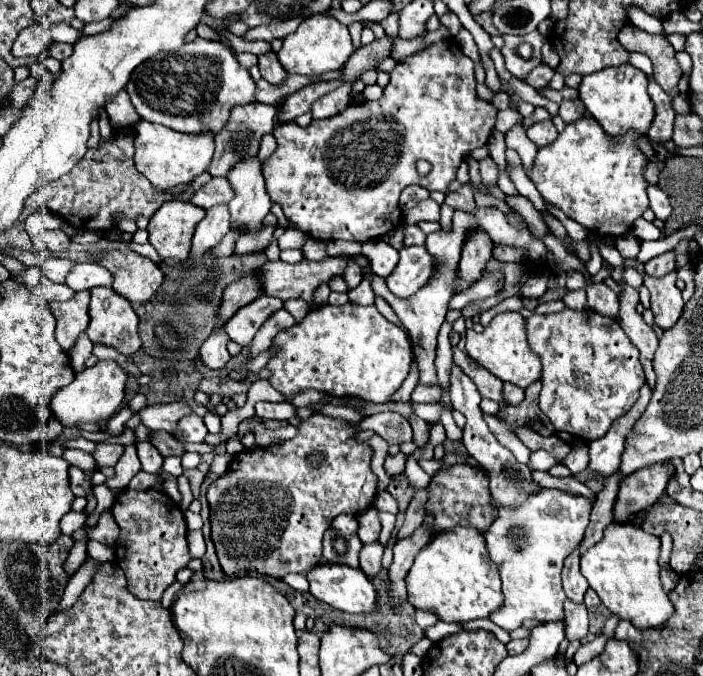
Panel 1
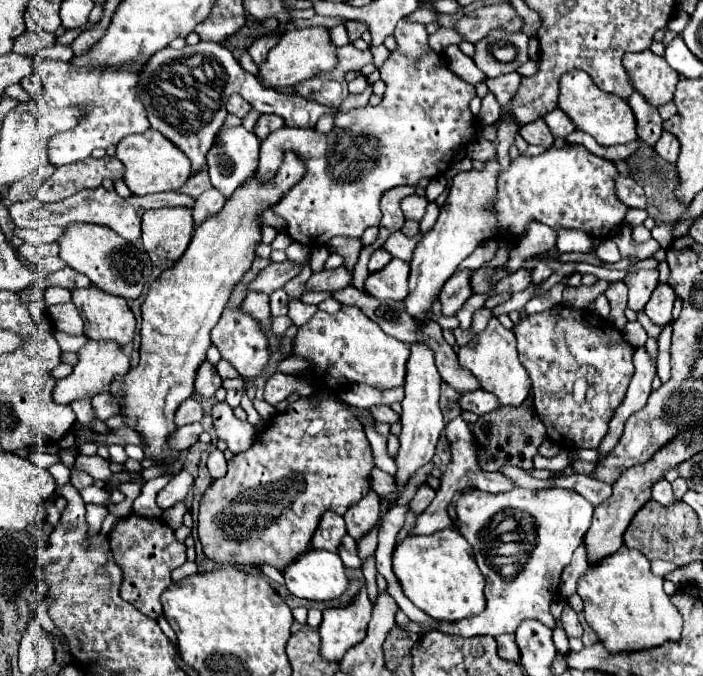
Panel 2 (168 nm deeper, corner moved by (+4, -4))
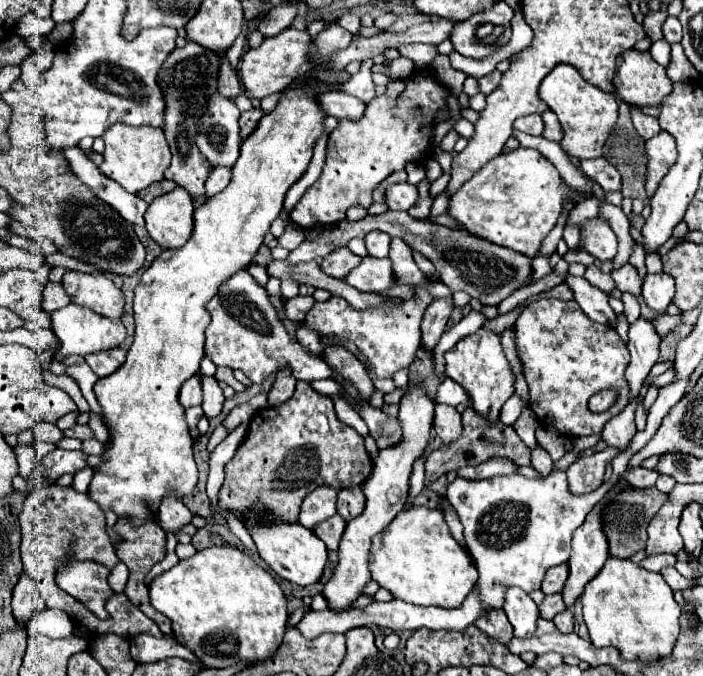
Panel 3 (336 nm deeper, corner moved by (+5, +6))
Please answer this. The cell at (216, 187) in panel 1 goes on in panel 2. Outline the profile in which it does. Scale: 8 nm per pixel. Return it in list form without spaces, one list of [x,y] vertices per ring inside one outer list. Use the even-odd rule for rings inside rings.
[[[103,187],[91,189],[91,191],[79,191],[79,195],[73,195],[71,199],[59,201],[59,203],[41,203],[39,199],[29,199],[29,201],[19,201],[9,207],[9,213],[15,221],[17,227],[25,229],[41,229],[47,225],[61,225],[67,227],[71,223],[99,223],[111,227],[117,235],[121,235],[127,241],[137,241],[141,237],[141,221],[137,217],[137,211],[141,207],[145,209],[159,209],[159,207],[195,207],[195,201],[191,195],[183,193],[153,193],[147,197],[135,197],[131,195],[129,199],[121,199],[115,191],[105,191]]]

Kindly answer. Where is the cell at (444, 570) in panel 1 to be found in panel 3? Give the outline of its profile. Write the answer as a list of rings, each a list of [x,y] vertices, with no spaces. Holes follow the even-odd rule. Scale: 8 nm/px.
[[[408,505],[402,513],[394,517],[394,521],[372,539],[370,547],[370,577],[376,581],[382,589],[390,591],[394,599],[422,605],[422,607],[442,607],[442,609],[454,609],[462,605],[462,601],[468,597],[468,593],[474,589],[478,581],[478,571],[470,567],[468,553],[454,541],[450,535],[450,529],[446,525],[444,513],[440,509],[430,509],[426,505]]]

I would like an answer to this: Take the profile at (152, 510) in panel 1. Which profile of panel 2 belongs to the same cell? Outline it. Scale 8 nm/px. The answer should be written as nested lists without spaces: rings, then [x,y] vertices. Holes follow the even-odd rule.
[[[129,515],[117,521],[109,533],[111,553],[115,563],[123,569],[121,597],[143,611],[145,615],[157,619],[161,615],[161,593],[171,585],[171,571],[181,567],[185,559],[185,545],[177,541],[175,529],[161,519],[147,519],[139,515]]]

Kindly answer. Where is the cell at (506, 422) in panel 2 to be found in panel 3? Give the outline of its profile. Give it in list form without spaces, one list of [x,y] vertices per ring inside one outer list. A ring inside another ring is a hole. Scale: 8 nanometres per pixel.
[[[470,407],[462,415],[462,427],[464,427],[462,435],[456,441],[442,445],[428,455],[428,459],[426,459],[426,481],[436,481],[440,475],[444,475],[452,469],[460,469],[466,465],[480,465],[492,457],[504,457],[516,465],[530,465],[530,449],[516,435],[514,427],[506,427],[500,421],[490,425],[488,421],[482,421],[482,417],[478,417],[474,413],[474,409],[470,409]]]

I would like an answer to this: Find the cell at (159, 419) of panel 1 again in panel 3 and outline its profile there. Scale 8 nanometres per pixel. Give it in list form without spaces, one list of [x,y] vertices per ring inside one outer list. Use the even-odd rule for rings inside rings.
[[[200,373],[190,377],[182,385],[180,403],[182,403],[182,407],[192,407],[192,405],[200,405],[202,403],[202,375]]]

